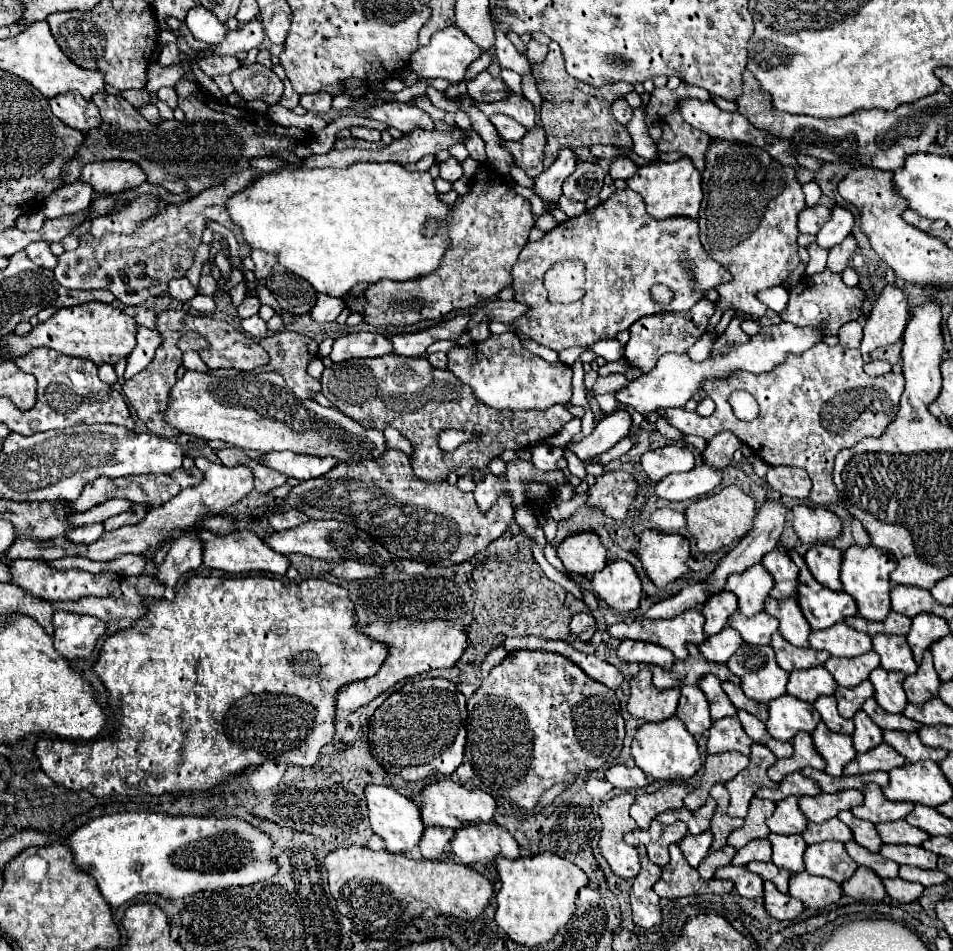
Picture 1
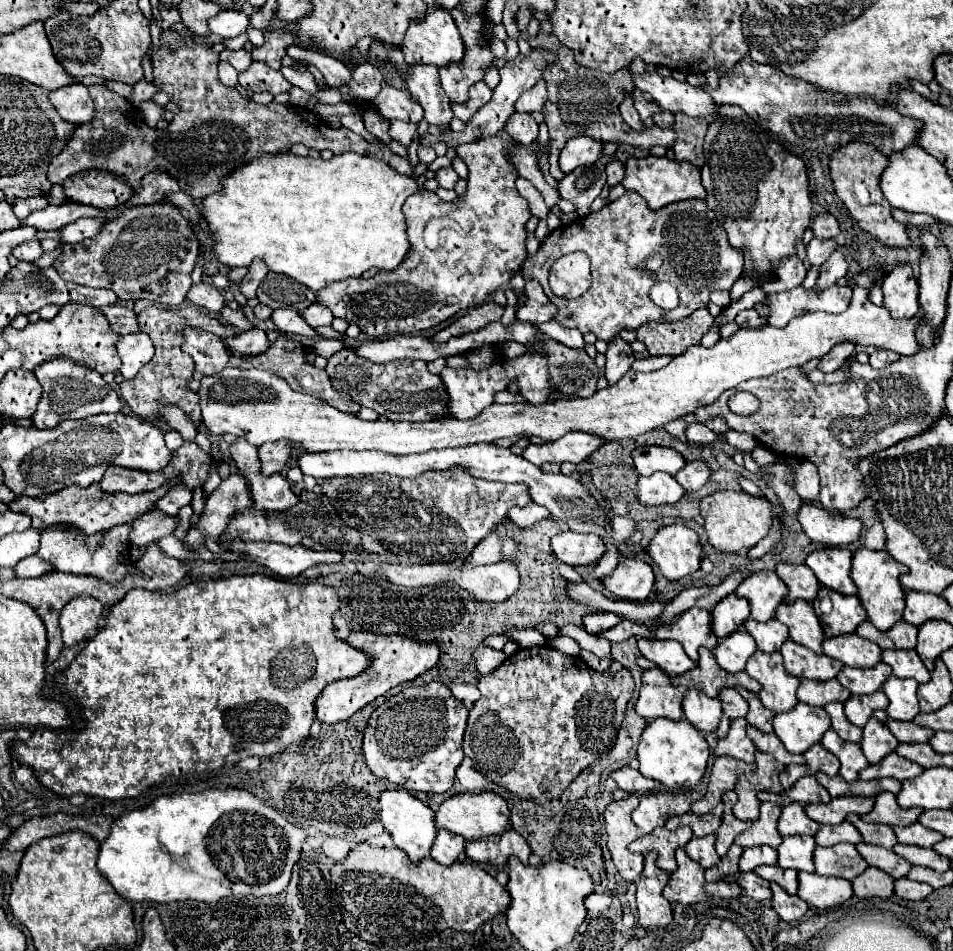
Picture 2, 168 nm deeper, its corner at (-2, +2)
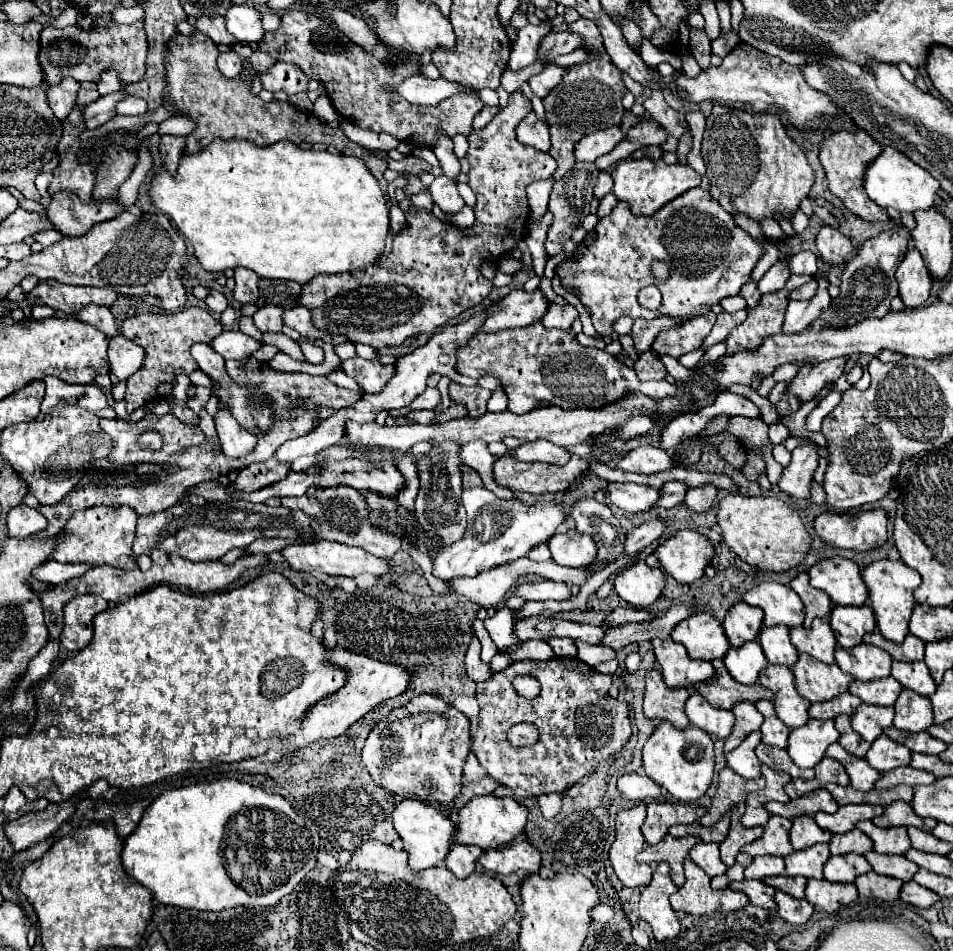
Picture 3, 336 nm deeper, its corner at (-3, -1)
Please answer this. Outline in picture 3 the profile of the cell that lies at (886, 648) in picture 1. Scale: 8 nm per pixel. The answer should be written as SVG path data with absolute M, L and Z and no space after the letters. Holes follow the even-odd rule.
M892 661L892 677L902 687L926 697L936 691L936 683L924 661Z

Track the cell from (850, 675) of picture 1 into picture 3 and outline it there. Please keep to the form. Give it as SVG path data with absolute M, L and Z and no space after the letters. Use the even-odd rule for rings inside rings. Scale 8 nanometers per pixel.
M888 675L886 679L874 679L870 683L862 683L858 679L850 683L850 693L872 705L894 705L900 691L902 685L892 675Z

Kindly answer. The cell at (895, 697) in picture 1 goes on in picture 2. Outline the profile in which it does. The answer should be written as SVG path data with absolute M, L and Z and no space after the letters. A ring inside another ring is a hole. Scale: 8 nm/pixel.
M891 676L885 682L883 692L889 698L889 708L887 714L891 720L913 720L919 714L919 700L917 700L917 688L919 684L909 678L897 678Z

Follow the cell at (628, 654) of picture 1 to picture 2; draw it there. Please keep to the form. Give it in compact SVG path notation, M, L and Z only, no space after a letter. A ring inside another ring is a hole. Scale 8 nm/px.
M639 638L637 640L641 654L657 664L669 676L681 676L683 672L697 666L697 662L689 660L683 646L671 640L653 640L653 638Z

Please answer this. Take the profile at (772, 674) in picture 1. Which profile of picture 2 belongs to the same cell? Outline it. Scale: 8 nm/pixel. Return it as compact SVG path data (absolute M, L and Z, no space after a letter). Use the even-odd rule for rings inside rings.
M757 650L749 658L745 672L763 686L759 698L765 708L769 708L775 714L789 712L795 708L797 704L795 692L799 688L799 680L785 672L779 652L767 654Z

